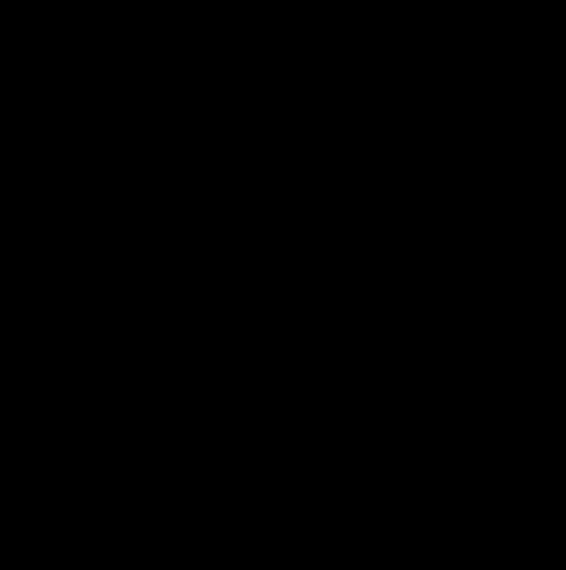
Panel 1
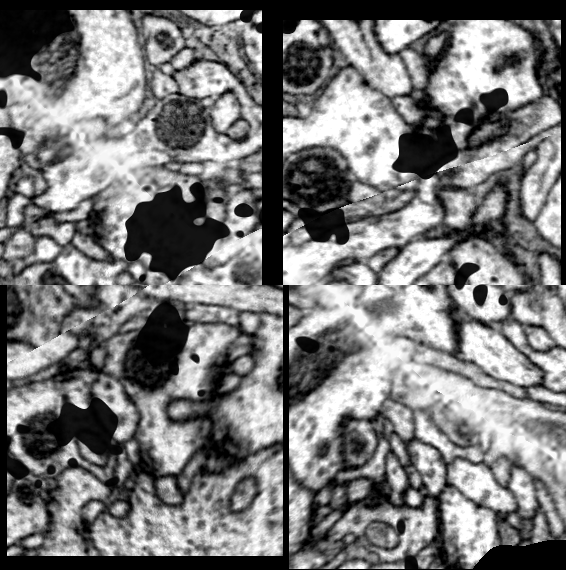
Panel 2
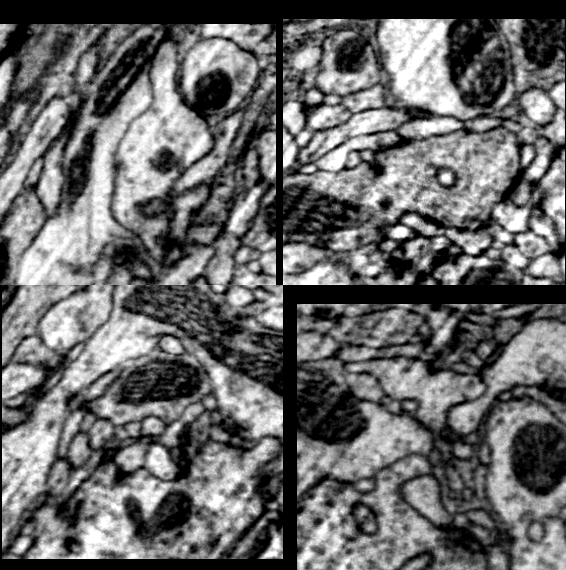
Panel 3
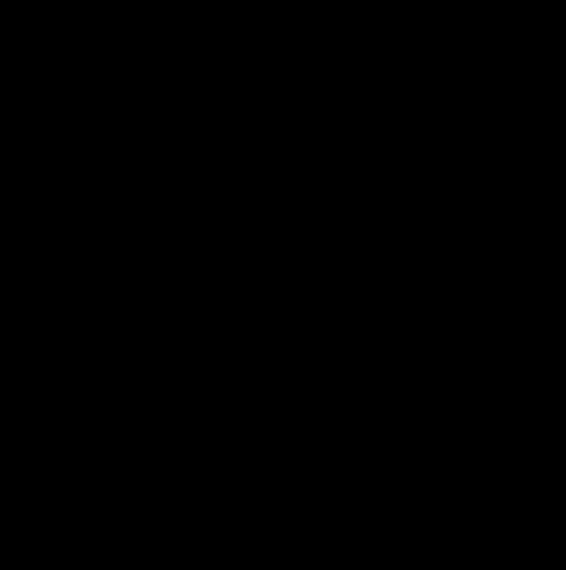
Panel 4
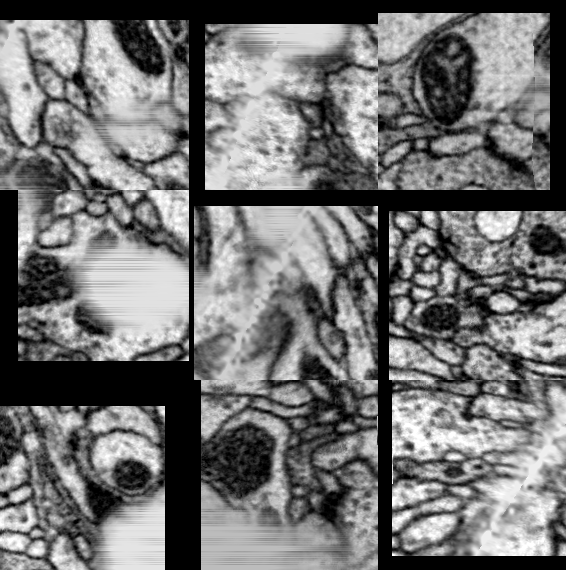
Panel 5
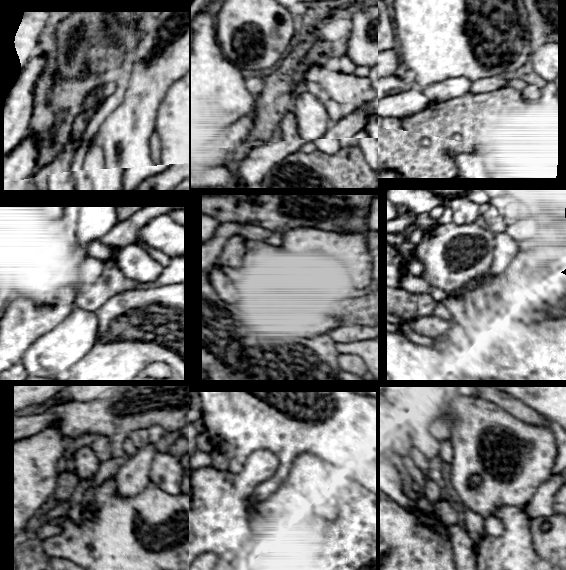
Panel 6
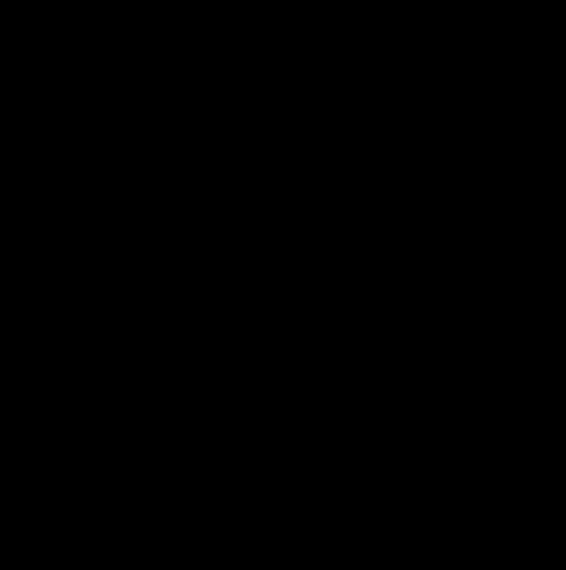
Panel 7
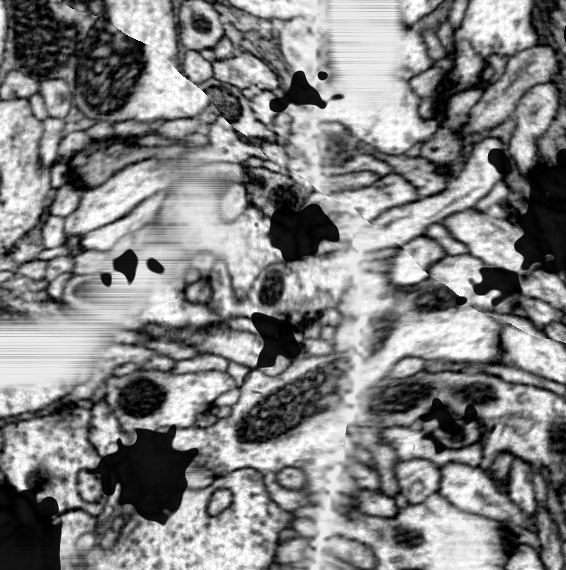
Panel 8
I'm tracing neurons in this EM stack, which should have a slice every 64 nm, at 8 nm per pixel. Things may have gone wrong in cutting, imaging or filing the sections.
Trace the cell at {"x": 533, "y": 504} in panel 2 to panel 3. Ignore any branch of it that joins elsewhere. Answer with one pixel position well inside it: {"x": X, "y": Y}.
{"x": 79, "y": 449}

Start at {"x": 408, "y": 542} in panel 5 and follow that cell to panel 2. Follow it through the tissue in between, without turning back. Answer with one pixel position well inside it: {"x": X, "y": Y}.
{"x": 243, "y": 347}

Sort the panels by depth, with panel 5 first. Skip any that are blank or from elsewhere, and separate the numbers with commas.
5, 3, 6, 8, 2

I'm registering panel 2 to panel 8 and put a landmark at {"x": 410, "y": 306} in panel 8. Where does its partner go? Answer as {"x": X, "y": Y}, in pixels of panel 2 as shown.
{"x": 408, "y": 288}

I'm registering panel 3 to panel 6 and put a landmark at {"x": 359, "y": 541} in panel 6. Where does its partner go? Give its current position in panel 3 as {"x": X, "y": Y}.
{"x": 391, "y": 550}

